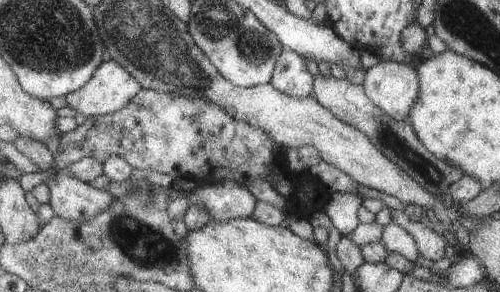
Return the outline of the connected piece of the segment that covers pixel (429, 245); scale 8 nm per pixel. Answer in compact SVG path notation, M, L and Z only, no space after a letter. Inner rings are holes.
M388 209L388 211L392 223L402 227L414 239L419 255L432 261L444 257L446 242L440 235L436 235L434 230L420 222L410 220L402 210Z

